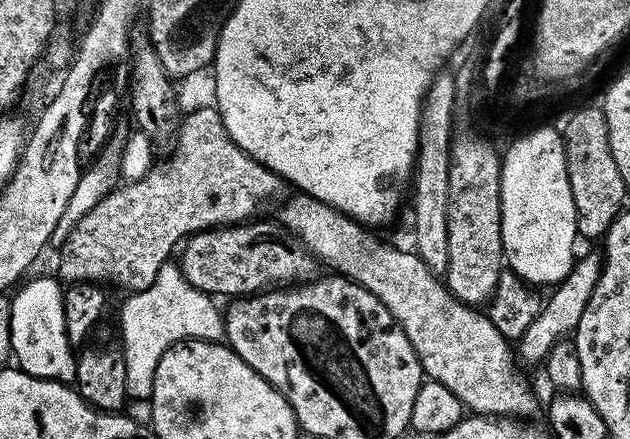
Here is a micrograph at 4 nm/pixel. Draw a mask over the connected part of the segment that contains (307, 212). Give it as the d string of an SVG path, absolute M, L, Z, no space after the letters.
M295 191L294 196L287 195L281 201L282 209L276 215L277 223L292 233L315 259L325 262L335 273L348 280L364 286L384 306L388 306L388 314L396 318L400 330L408 334L408 342L412 342L412 350L416 350L416 358L420 362L423 373L429 379L440 382L440 386L448 386L456 398L460 398L463 409L479 416L513 416L530 418L538 408L538 400L530 389L530 384L514 369L516 352L511 341L496 330L489 315L477 307L460 302L450 293L449 288L434 271L421 260L414 250L405 252L402 248L393 248L372 236L363 225L344 214L339 208L333 208L328 202L320 202L320 198L312 198L306 192Z

